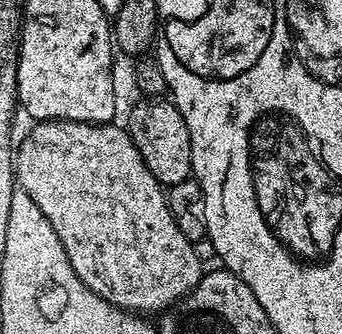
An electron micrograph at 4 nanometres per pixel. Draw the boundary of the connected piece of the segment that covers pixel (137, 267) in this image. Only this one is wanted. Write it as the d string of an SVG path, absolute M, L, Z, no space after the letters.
M43 120L35 123L31 133L28 134L28 138L24 139L17 145L16 148L16 180L20 185L21 191L28 194L28 198L32 198L32 202L36 202L36 206L40 206L40 214L44 214L44 218L48 218L48 222L52 226L52 230L56 230L56 238L60 238L60 246L64 246L64 254L68 258L68 262L72 266L72 270L80 278L80 282L88 290L92 290L100 298L104 298L109 304L115 304L118 308L125 308L128 312L135 314L147 314L146 312L162 312L174 307L183 296L188 295L198 283L202 281L204 275L204 267L198 261L198 248L193 243L190 243L188 238L180 232L180 227L174 221L172 216L172 210L169 209L169 202L167 200L167 193L164 191L163 185L159 184L157 178L152 174L152 170L148 170L148 166L144 166L144 158L140 158L140 150L136 150L136 146L132 142L129 131L125 127L117 128L117 123L111 122L109 124L85 124L84 122L76 122L75 120Z

